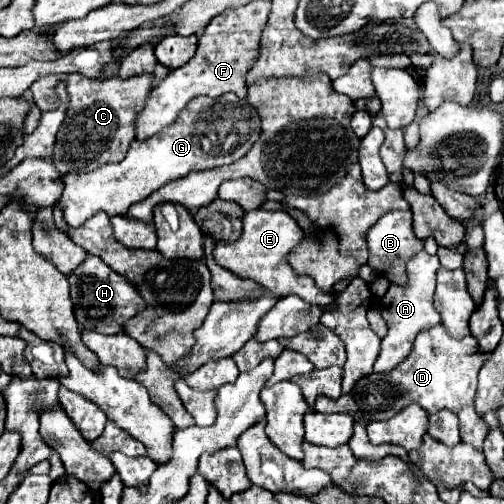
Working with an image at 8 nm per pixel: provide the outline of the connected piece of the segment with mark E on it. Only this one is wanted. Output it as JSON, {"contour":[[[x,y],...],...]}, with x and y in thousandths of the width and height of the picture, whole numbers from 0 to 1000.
{"contour":[[[512,413],[484,429],[484,456],[468,480],[460,480],[460,484],[437,480],[425,492],[425,516],[440,532],[456,536],[460,544],[468,544],[476,552],[496,552],[496,556],[520,563],[528,575],[536,575],[552,591],[583,583],[583,587],[595,587],[599,595],[607,595],[611,603],[647,607],[663,595],[663,583],[651,583],[651,579],[639,579],[635,571],[627,571],[627,560],[615,548],[587,544],[571,520],[571,504],[599,480],[599,472],[603,472],[603,460],[575,425],[567,425],[560,417]]]}

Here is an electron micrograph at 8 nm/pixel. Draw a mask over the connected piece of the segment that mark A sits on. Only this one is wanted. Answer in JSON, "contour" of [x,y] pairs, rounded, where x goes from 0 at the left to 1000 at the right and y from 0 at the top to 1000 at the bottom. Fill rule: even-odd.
{"contour":[[[841,496],[817,512],[810,520],[810,548],[813,560],[810,567],[790,567],[790,563],[774,563],[770,579],[758,591],[758,631],[770,643],[770,663],[758,675],[758,694],[754,706],[742,722],[742,738],[774,738],[778,730],[786,730],[817,694],[821,671],[841,659],[853,655],[857,647],[873,643],[873,623],[861,611],[861,571],[865,571],[865,536],[873,532],[869,508],[853,508]]]}

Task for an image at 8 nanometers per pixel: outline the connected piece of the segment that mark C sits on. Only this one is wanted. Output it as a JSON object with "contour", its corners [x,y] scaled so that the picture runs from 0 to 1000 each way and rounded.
{"contour":[[[135,147],[131,171],[139,202],[127,246],[111,266],[111,290],[103,306],[111,337],[123,349],[143,341],[163,345],[183,341],[214,321],[242,321],[254,290],[270,274],[266,238],[306,175],[302,147],[262,151],[254,159],[238,159],[234,151],[218,159],[183,159],[159,147]]]}

